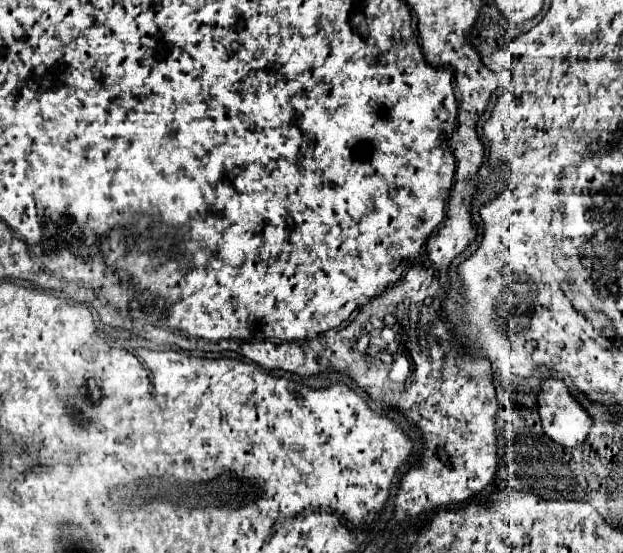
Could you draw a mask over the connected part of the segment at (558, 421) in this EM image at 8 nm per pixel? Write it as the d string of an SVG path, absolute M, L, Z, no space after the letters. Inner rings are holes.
M547 379L539 393L541 427L547 437L563 447L583 447L593 419L565 389L561 379Z

